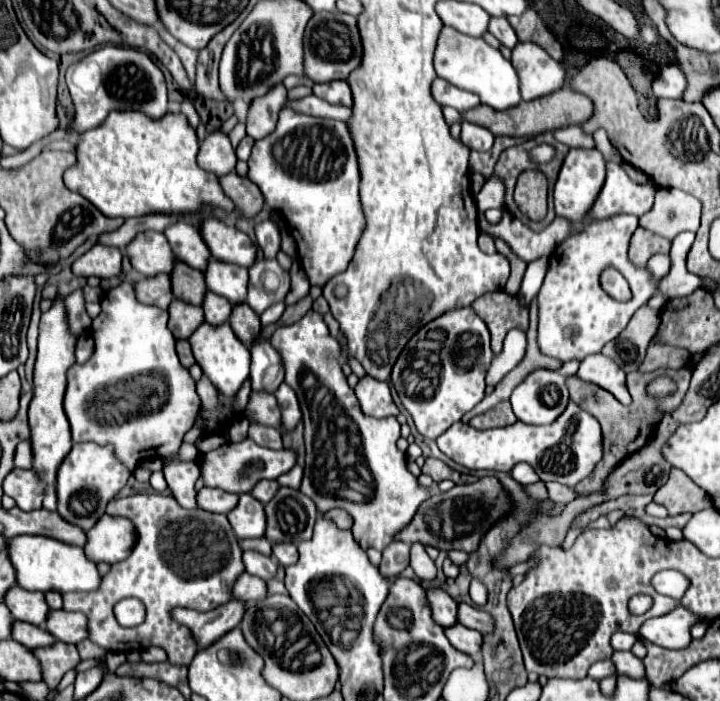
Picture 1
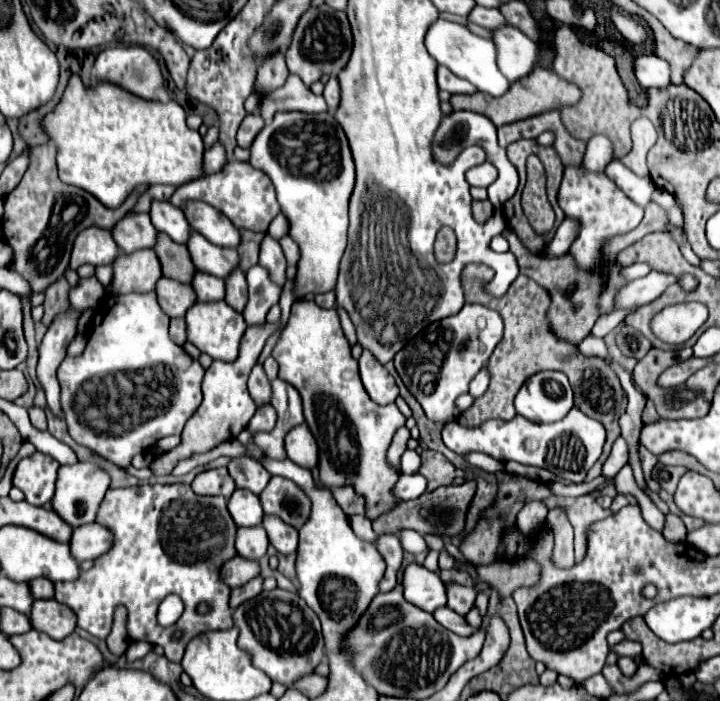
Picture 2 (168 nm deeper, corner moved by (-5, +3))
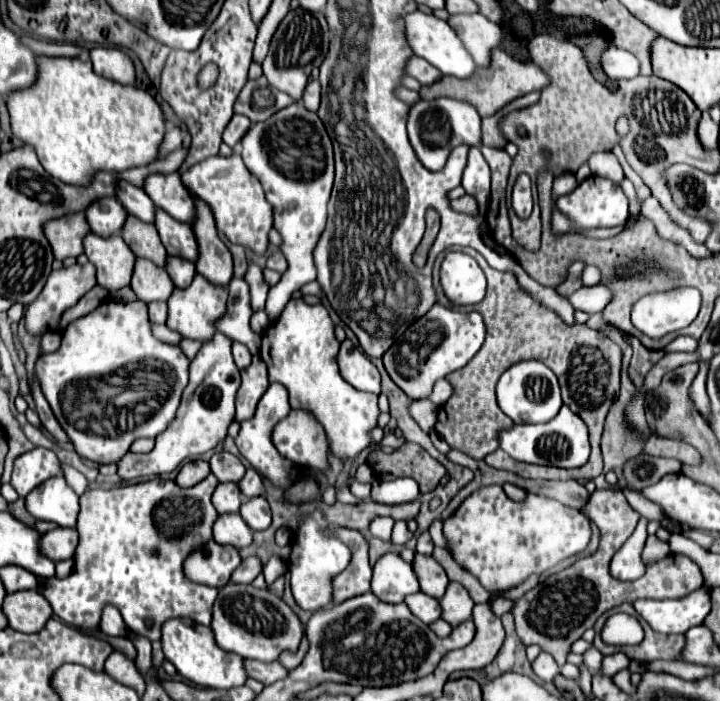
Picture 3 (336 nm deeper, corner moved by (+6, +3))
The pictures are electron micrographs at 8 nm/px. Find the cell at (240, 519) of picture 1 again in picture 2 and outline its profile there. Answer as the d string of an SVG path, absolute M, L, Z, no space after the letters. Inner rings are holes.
M238 489L228 499L228 511L238 527L258 527L262 525L264 519L264 511L258 495L248 493L246 489Z

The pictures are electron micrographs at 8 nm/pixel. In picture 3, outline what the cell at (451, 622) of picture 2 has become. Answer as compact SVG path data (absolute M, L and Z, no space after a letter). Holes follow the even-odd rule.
M413 593L413 595L409 595L409 597L405 597L405 601L403 601L407 607L409 607L409 611L415 615L415 617L419 617L423 623L433 623L435 619L439 619L441 617L441 607L439 607L439 603L437 603L437 599L435 597L429 597L429 595L425 595L425 593Z

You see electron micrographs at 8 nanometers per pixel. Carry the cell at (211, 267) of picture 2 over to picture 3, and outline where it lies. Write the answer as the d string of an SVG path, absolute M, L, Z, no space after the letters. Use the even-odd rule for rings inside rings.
M163 209L155 211L155 227L169 255L179 255L183 259L197 259L197 241L193 237L193 229L187 223L181 223L169 217Z

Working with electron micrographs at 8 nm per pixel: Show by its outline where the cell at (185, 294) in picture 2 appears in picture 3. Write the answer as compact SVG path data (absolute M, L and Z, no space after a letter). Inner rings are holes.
M135 259L131 289L141 301L149 303L149 301L167 301L175 285L165 273L165 269L153 265L149 259Z

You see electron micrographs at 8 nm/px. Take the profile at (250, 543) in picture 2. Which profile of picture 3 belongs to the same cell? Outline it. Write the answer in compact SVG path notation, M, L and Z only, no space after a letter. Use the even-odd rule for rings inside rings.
M223 513L217 515L213 523L213 539L221 545L233 545L239 549L251 543L253 531L247 527L239 513Z

